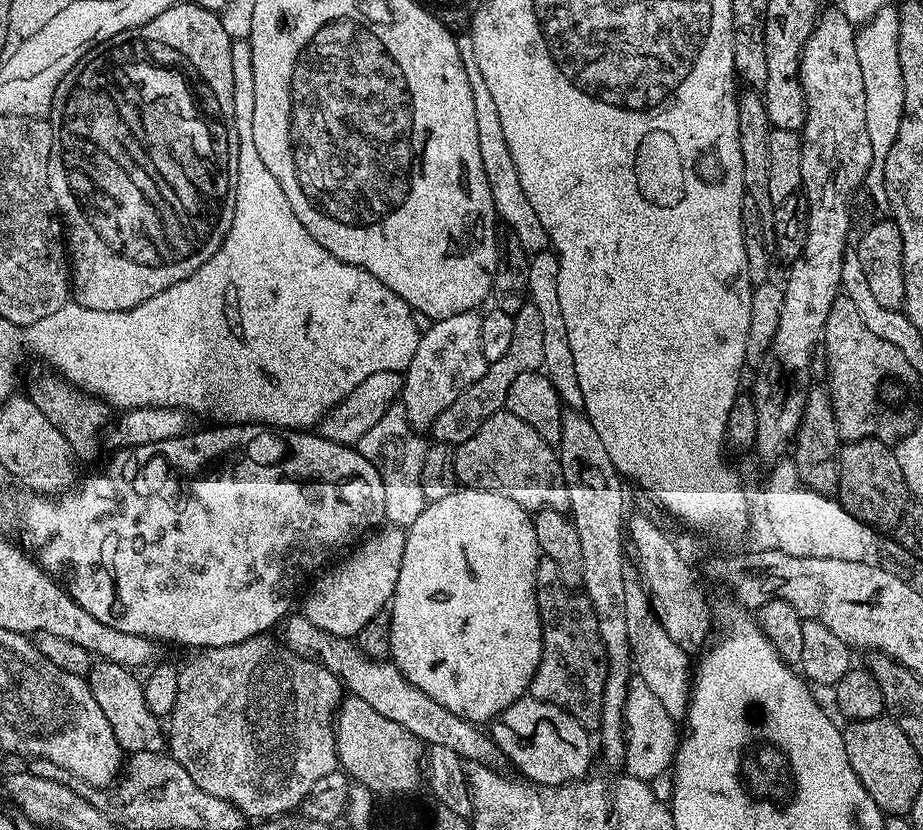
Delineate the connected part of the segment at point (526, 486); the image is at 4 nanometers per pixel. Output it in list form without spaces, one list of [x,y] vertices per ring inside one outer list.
[[[501,410],[492,417],[486,418],[473,437],[464,441],[455,449],[454,470],[457,481],[466,488],[481,488],[494,494],[502,494],[502,498],[510,498],[510,502],[518,502],[529,514],[535,514],[541,508],[553,508],[562,513],[569,511],[568,491],[562,478],[562,466],[557,449],[547,444],[531,426],[526,426],[522,418],[512,412]]]

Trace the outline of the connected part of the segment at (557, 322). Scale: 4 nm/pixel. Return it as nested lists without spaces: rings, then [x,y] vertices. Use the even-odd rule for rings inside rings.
[[[551,250],[537,252],[528,261],[530,266],[530,286],[526,296],[541,310],[545,323],[544,365],[542,371],[550,378],[554,390],[569,409],[580,410],[584,407],[582,389],[578,387],[578,374],[574,370],[574,354],[570,351],[570,338],[566,338],[566,322],[562,318],[562,305],[558,302],[558,266],[560,257]]]

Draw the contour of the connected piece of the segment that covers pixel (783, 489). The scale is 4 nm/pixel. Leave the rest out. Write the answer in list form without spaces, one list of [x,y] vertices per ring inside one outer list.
[[[778,460],[766,480],[762,504],[775,547],[795,557],[837,558],[860,561],[867,557],[865,527],[840,504],[839,499],[820,495],[801,482],[795,461]]]

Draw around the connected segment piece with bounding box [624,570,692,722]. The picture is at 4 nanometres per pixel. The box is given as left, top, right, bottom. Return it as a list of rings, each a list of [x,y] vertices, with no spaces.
[[[632,570],[625,571],[626,582],[626,634],[628,644],[632,648],[634,672],[639,679],[650,686],[650,690],[657,695],[672,719],[680,722],[688,715],[688,701],[692,691],[690,679],[690,664],[688,668],[689,653],[682,646],[674,642],[663,628],[659,617],[652,610],[647,587],[638,579],[637,573]]]

